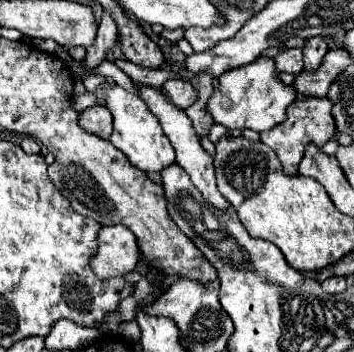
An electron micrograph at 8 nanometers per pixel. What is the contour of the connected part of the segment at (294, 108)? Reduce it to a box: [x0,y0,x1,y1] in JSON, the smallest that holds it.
[260,100,336,174]

